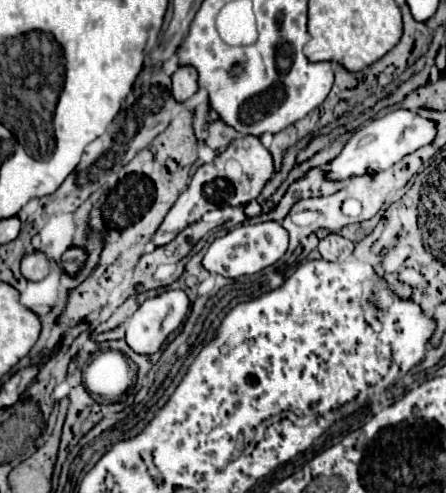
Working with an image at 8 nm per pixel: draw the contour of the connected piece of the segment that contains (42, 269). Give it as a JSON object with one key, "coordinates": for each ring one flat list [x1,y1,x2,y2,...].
{"coordinates":[[32,251,22,257,22,275,28,281,42,281,50,273,48,259,42,251]]}

